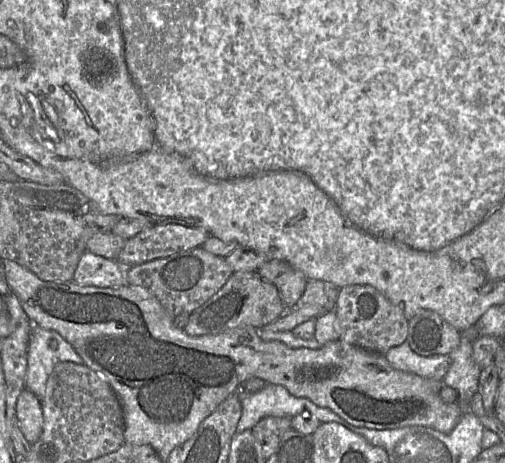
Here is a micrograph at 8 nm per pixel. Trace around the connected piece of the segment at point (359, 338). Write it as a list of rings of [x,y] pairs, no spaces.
[[[349,285],[339,289],[334,311],[340,342],[380,355],[406,342],[409,319],[383,293],[368,285]]]

